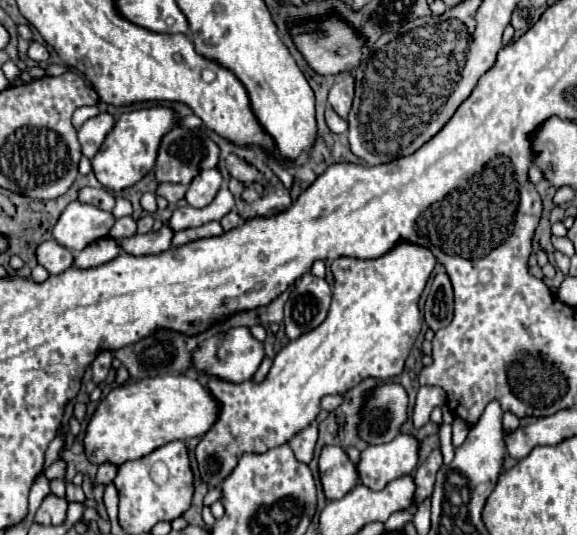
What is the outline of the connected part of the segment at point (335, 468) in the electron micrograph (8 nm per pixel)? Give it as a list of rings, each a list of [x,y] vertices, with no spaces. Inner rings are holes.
[[[325,445],[319,455],[319,477],[329,501],[345,497],[357,485],[355,463],[337,445]]]

